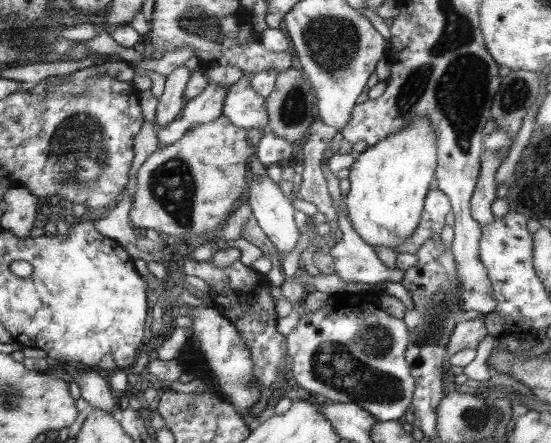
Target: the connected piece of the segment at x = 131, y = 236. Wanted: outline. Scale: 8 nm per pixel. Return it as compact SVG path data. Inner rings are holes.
M128 194L119 201L113 209L109 210L107 216L99 216L94 221L95 228L103 233L103 236L111 237L111 240L119 241L119 244L136 243L137 237L143 231L131 224L129 219L132 210L131 196Z

